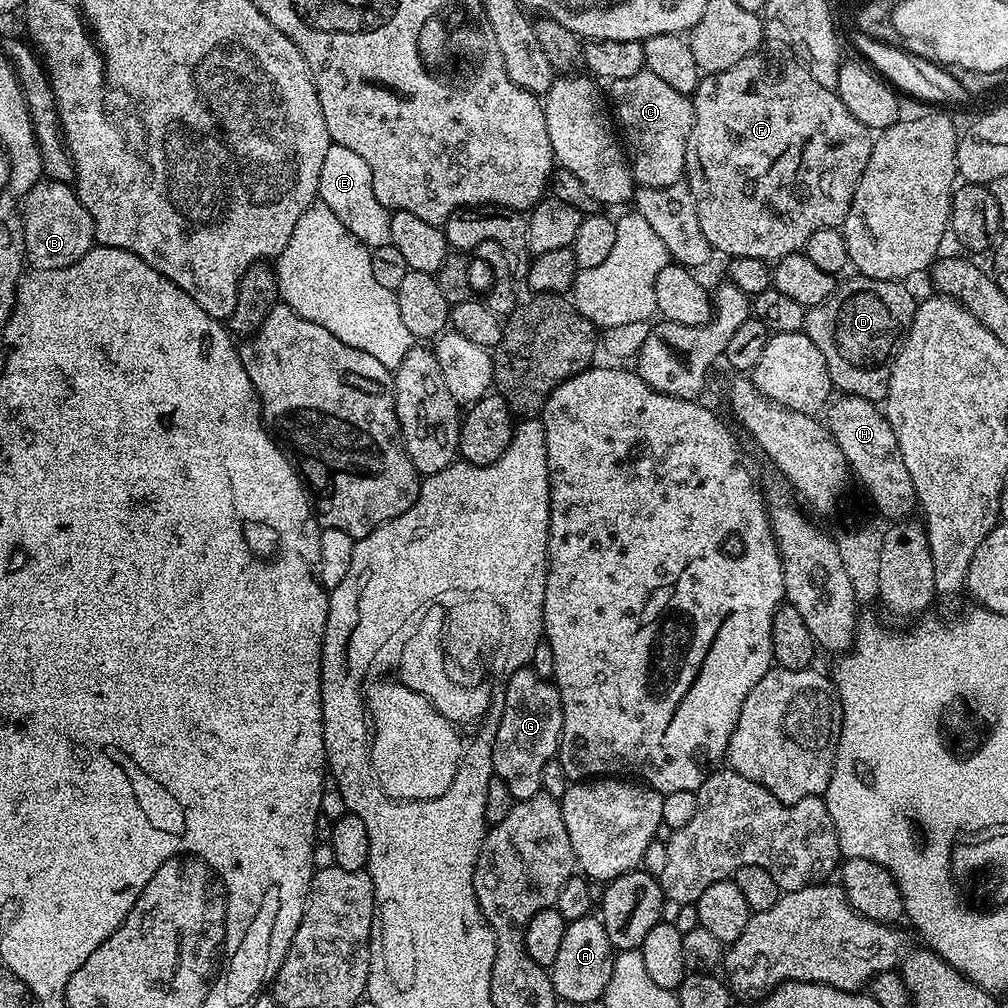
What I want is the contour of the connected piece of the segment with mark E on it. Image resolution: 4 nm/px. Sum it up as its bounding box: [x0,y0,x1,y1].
[318,144,392,250]

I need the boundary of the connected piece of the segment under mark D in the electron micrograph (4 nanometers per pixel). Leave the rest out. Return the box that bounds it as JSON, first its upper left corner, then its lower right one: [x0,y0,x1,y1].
[802,275,918,402]

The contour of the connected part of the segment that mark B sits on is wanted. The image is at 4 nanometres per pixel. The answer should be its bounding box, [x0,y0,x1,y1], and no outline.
[22,179,96,269]

